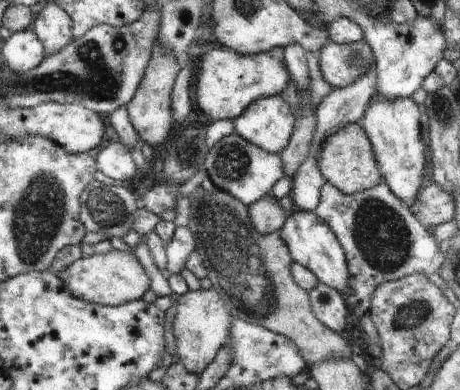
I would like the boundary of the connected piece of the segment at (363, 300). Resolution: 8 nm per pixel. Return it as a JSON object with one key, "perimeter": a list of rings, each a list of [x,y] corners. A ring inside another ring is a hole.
{"perimeter":[[[325,181],[321,185],[317,207],[312,211],[333,232],[343,249],[349,273],[349,289],[342,296],[347,306],[347,327],[359,331],[360,317],[369,309],[373,287],[385,281],[421,273],[437,273],[443,254],[439,251],[431,231],[425,229],[401,203],[383,181],[375,187],[353,194],[341,193]]]}

